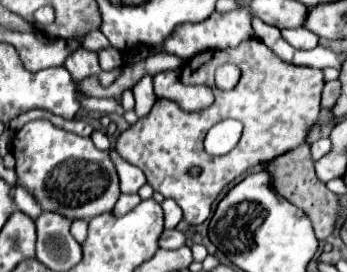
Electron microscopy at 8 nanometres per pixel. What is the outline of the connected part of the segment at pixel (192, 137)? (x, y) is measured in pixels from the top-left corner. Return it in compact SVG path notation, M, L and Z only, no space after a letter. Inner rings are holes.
M248 38L244 42L240 42L236 48L228 48L228 50L208 50L202 54L196 54L194 58L186 60L180 72L180 82L182 84L208 84L214 90L214 104L202 112L184 112L174 100L156 100L152 110L140 118L136 122L136 152L118 152L120 158L124 158L126 162L138 166L140 170L144 170L148 184L160 192L164 198L172 198L184 212L184 220L188 224L202 224L210 210L212 210L212 202L216 200L216 196L222 192L224 186L228 186L232 180L236 180L238 176L246 174L250 168L266 164L272 154L284 154L288 150L294 150L302 144L306 144L306 136L310 134L310 130L318 124L320 120L320 92L324 88L324 72L316 70L316 68L308 68L308 66L294 66L288 64L284 60L280 60L262 40L258 38ZM222 64L234 64L240 68L240 80L238 84L224 92L220 88L216 88L214 84L214 70ZM226 118L234 118L240 120L244 124L244 132L242 138L238 142L238 146L226 154L226 156L208 156L204 150L204 136L206 132L226 120ZM192 168L200 168L198 176L192 176L190 170Z

